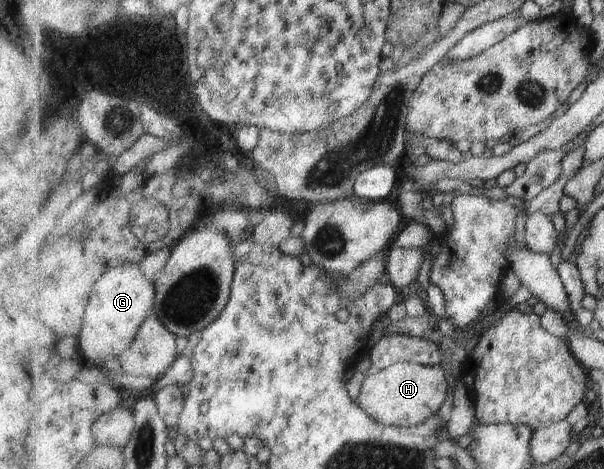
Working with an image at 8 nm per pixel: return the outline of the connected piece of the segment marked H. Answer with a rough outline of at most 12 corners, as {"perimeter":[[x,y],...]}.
{"perimeter":[[401,362],[361,380],[358,404],[417,427],[448,398],[440,367]]}

